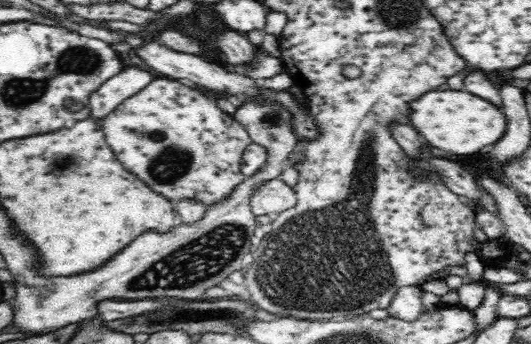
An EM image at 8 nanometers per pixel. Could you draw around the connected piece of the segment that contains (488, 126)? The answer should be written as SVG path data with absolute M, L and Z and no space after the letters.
M429 91L413 103L413 125L431 145L457 155L471 155L485 145L497 143L507 129L501 107L467 91Z

